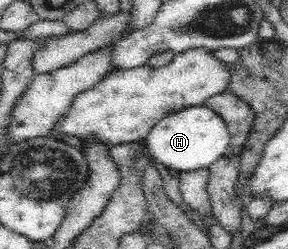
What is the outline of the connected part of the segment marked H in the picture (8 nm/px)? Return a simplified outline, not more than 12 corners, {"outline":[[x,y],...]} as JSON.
{"outline":[[205,104],[163,118],[142,142],[153,162],[191,172],[230,137]]}

